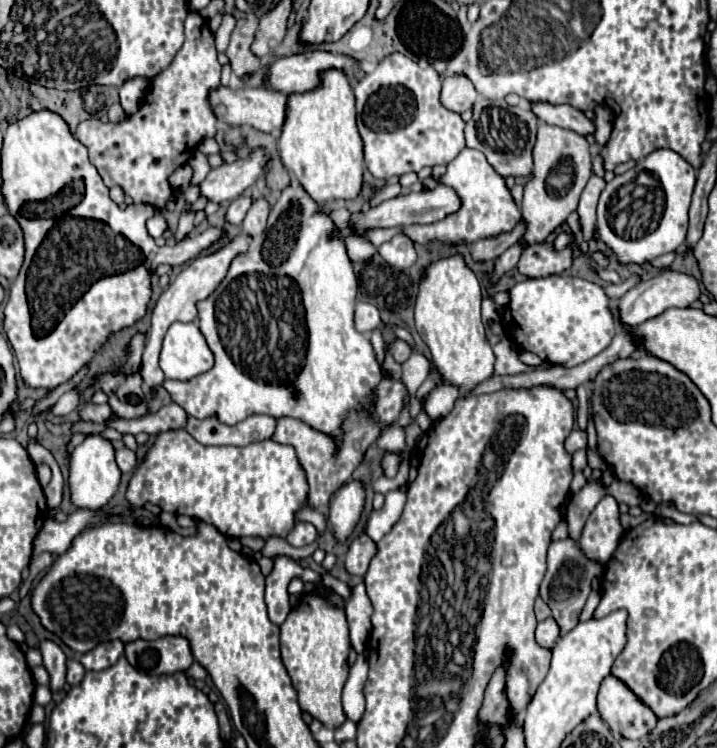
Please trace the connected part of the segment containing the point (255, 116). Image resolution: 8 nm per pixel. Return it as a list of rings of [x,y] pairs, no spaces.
[[[219,86],[209,92],[209,104],[217,120],[223,122],[225,126],[251,126],[261,132],[271,132],[273,128],[281,128],[285,120],[287,96],[267,88],[235,88],[233,90],[229,86]]]

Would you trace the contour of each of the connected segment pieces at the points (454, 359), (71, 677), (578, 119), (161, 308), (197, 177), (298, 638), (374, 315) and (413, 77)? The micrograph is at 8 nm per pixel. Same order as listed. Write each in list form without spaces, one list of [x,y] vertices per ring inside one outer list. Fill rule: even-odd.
[[[461,254],[431,262],[419,280],[419,296],[415,302],[417,332],[431,350],[433,366],[449,384],[459,386],[461,392],[469,392],[475,384],[493,374],[495,354],[485,338],[481,298],[479,280]]]
[[[67,660],[67,682],[71,686],[79,684],[83,680],[83,674],[85,674],[83,664],[79,664],[77,660]]]
[[[531,104],[531,110],[539,120],[561,128],[571,128],[583,136],[593,134],[595,130],[593,122],[587,120],[583,112],[577,108],[571,108],[569,104]]]
[[[239,234],[239,236],[231,238],[223,248],[219,248],[215,254],[205,254],[205,256],[193,258],[191,264],[189,264],[189,266],[173,280],[173,284],[169,284],[169,288],[161,294],[161,298],[157,300],[157,306],[155,306],[155,310],[153,310],[153,316],[151,316],[151,334],[149,334],[149,340],[147,340],[147,346],[145,346],[145,352],[143,352],[143,364],[141,364],[141,376],[143,376],[143,382],[145,382],[149,388],[157,388],[157,386],[165,380],[165,374],[163,374],[163,370],[159,368],[159,350],[161,350],[161,342],[163,342],[163,336],[165,336],[167,328],[169,328],[173,322],[193,322],[193,320],[197,318],[195,302],[207,298],[207,296],[217,288],[217,284],[225,278],[231,260],[233,260],[237,254],[247,252],[251,240],[253,240],[251,236]]]
[[[197,150],[197,152],[191,156],[189,164],[191,164],[191,168],[193,168],[193,184],[203,182],[205,176],[209,174],[209,170],[211,170],[211,166],[209,166],[209,162],[207,162],[207,156]]]
[[[315,592],[301,594],[299,606],[291,610],[287,620],[281,624],[281,658],[291,676],[293,688],[297,690],[299,706],[331,730],[339,728],[347,720],[341,704],[341,692],[349,676],[349,646],[343,598],[337,594],[331,594],[329,600],[323,600]]]
[[[357,302],[355,308],[355,328],[363,334],[369,334],[373,328],[381,326],[379,310],[369,302]]]
[[[395,52],[383,58],[371,74],[353,84],[365,166],[375,178],[387,180],[407,172],[419,172],[425,166],[449,164],[465,148],[465,120],[439,104],[441,82],[433,66],[421,68],[415,60]]]

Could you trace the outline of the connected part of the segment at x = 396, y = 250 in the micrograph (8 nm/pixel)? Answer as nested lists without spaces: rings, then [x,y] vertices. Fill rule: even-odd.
[[[405,234],[393,236],[389,242],[381,244],[377,252],[383,256],[383,260],[387,260],[387,264],[395,268],[409,268],[417,260],[413,240]]]

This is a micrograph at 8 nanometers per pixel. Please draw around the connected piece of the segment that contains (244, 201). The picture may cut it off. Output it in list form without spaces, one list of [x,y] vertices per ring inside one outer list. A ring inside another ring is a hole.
[[[239,196],[237,200],[233,200],[233,202],[229,204],[229,208],[227,208],[225,222],[227,222],[227,224],[235,224],[235,226],[239,226],[239,224],[243,222],[243,218],[245,218],[245,212],[249,210],[249,206],[251,206],[251,198]]]

